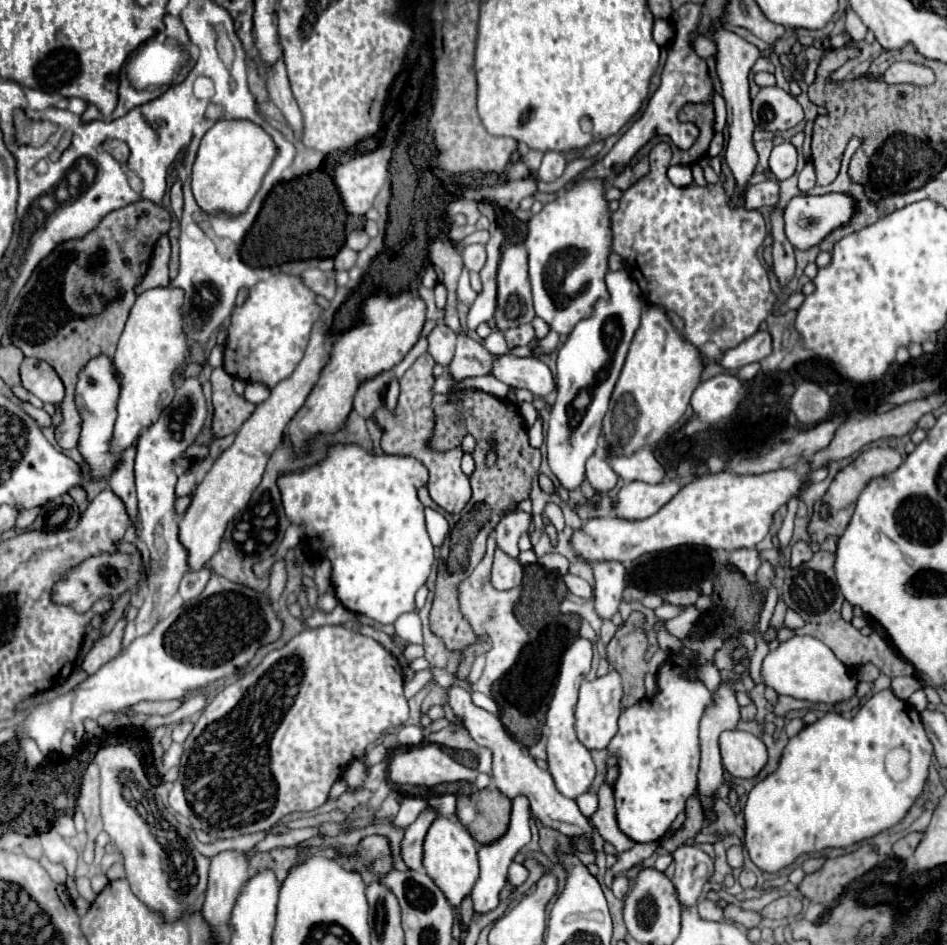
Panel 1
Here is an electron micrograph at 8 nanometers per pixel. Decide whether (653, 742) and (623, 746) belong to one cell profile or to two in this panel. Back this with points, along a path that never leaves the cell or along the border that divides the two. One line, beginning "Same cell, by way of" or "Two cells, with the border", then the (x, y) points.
Same cell, by way of (639, 746)

